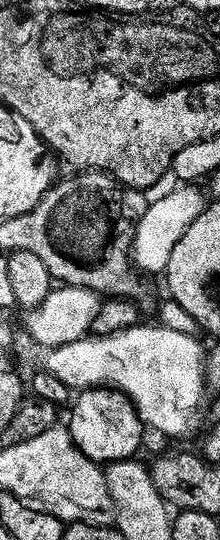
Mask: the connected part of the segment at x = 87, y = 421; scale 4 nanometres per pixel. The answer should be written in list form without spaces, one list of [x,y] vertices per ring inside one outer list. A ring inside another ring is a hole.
[[[94,387],[93,394],[81,396],[70,405],[71,414],[67,420],[67,427],[72,442],[87,458],[100,466],[120,463],[117,456],[95,456],[95,454],[115,454],[109,444],[116,444],[117,438],[131,438],[135,436],[135,444],[141,448],[145,440],[146,426],[137,414],[133,401],[125,393],[112,387]],[[83,438],[83,444],[79,442]]]

